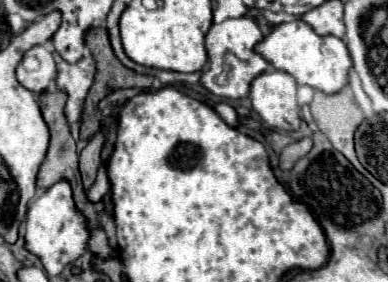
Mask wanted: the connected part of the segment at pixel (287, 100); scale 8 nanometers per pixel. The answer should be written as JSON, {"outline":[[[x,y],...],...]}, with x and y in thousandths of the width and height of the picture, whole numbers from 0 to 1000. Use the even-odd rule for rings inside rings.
{"outline":[[[683,252],[647,294],[647,365],[673,429],[719,465],[765,465],[776,387],[765,372],[765,294],[735,252]]]}

